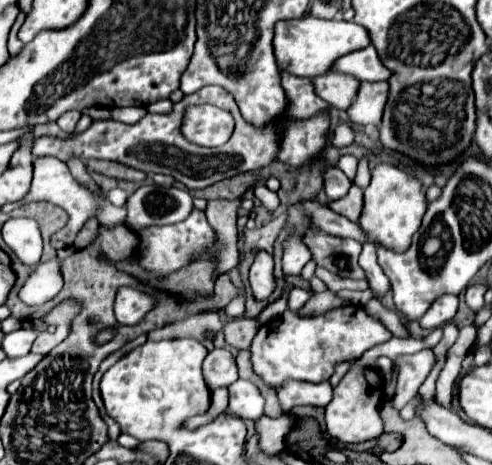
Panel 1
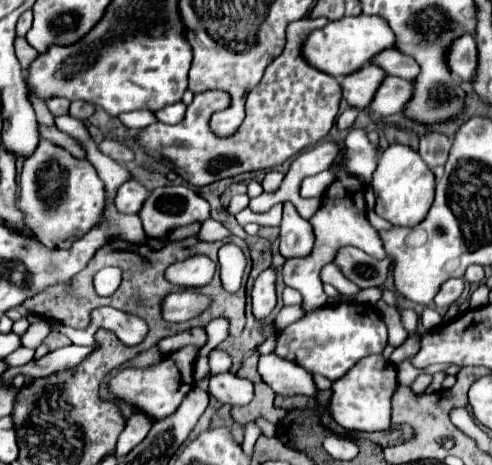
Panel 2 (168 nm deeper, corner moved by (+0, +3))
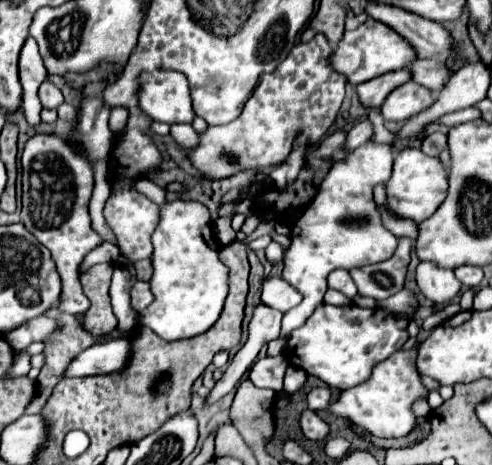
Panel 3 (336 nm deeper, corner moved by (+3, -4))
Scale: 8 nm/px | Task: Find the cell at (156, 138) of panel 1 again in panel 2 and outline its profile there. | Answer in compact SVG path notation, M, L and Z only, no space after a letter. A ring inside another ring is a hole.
M318 17L300 19L288 25L286 47L282 55L268 65L262 91L256 89L254 97L250 97L250 103L246 105L246 119L234 135L218 139L208 129L210 115L218 109L228 107L228 93L202 91L194 95L194 101L188 105L184 121L180 121L180 125L152 123L138 131L138 135L134 137L136 143L148 155L156 159L166 159L174 165L176 171L184 171L178 175L194 187L204 187L214 181L234 177L246 171L278 167L294 153L300 153L304 147L316 145L318 139L326 137L332 129L342 95L336 77L318 73L302 59L300 45L312 29L320 29L326 23L326 17Z

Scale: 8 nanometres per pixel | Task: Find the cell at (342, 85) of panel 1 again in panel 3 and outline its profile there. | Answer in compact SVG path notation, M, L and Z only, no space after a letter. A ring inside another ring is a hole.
M395 70L395 72L387 72L383 76L377 76L369 82L363 82L357 86L357 94L361 98L363 106L369 108L381 108L381 104L385 102L385 98L401 84L409 82L409 70Z

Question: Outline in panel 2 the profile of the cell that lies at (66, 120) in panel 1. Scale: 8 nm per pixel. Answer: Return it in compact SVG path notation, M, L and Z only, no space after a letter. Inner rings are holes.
M54 97L54 99L48 99L46 105L48 105L48 109L50 109L50 113L52 113L54 117L58 117L58 115L68 115L68 113L70 113L70 101L68 101L68 99Z

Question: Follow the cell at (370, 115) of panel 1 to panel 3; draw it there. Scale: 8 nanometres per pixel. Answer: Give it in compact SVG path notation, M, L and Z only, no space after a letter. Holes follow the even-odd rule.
M407 82L395 88L395 92L387 96L385 104L381 106L381 114L385 116L385 120L403 122L417 116L419 112L429 108L433 102L435 102L435 96L429 88L417 82Z

